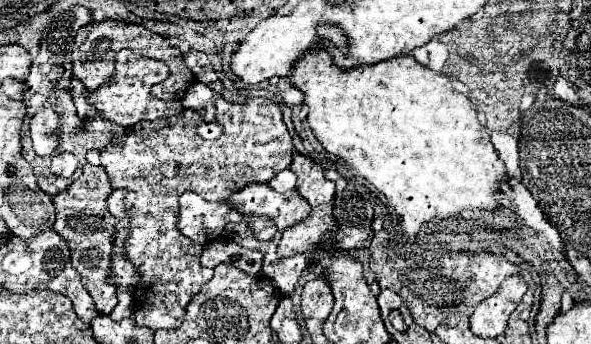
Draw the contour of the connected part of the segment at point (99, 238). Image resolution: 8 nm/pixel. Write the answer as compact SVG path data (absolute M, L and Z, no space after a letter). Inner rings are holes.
M85 163L83 175L73 181L73 185L55 197L57 221L53 229L67 241L71 249L71 265L79 271L83 285L91 293L99 313L111 313L117 305L117 287L109 283L109 267L111 267L111 251L115 243L115 227L117 219L107 211L107 197L113 187L103 167L95 167Z

